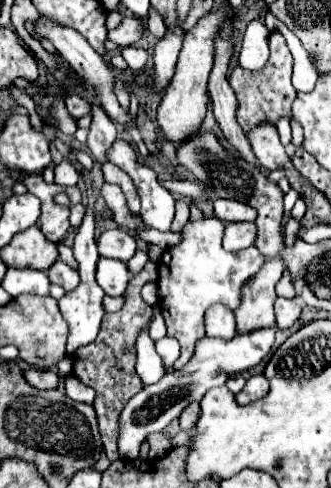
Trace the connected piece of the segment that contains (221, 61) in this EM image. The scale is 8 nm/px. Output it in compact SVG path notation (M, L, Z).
M231 22L221 28L221 36L217 38L217 52L215 52L215 66L209 76L209 94L213 102L215 118L225 134L225 138L235 146L235 150L249 162L257 164L257 158L249 146L249 140L243 128L237 124L237 98L233 88L227 82L227 66L231 60Z

